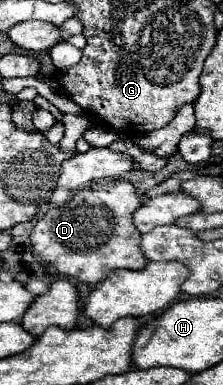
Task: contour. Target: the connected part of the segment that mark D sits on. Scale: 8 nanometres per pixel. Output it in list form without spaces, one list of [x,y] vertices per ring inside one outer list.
[[[111,181],[105,187],[81,189],[63,207],[47,211],[31,231],[35,259],[51,273],[65,275],[87,285],[97,285],[113,269],[141,269],[145,257],[139,249],[141,235],[133,225],[133,211],[141,207],[141,195],[127,181]]]

